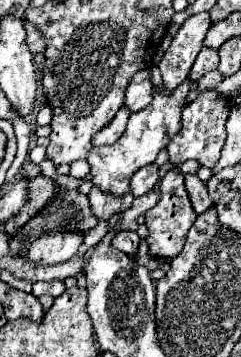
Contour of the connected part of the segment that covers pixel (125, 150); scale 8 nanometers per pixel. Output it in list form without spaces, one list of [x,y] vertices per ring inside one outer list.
[[[186,79],[174,93],[166,93],[162,91],[154,91],[154,99],[148,107],[144,107],[138,113],[130,115],[128,127],[122,133],[122,137],[112,143],[112,145],[104,145],[104,147],[94,147],[88,155],[88,163],[92,167],[92,183],[104,191],[110,193],[114,197],[122,197],[130,191],[130,179],[132,175],[144,167],[154,163],[156,155],[168,145],[168,141],[180,131],[180,117],[182,117],[182,103],[188,95],[192,87],[192,81]]]

